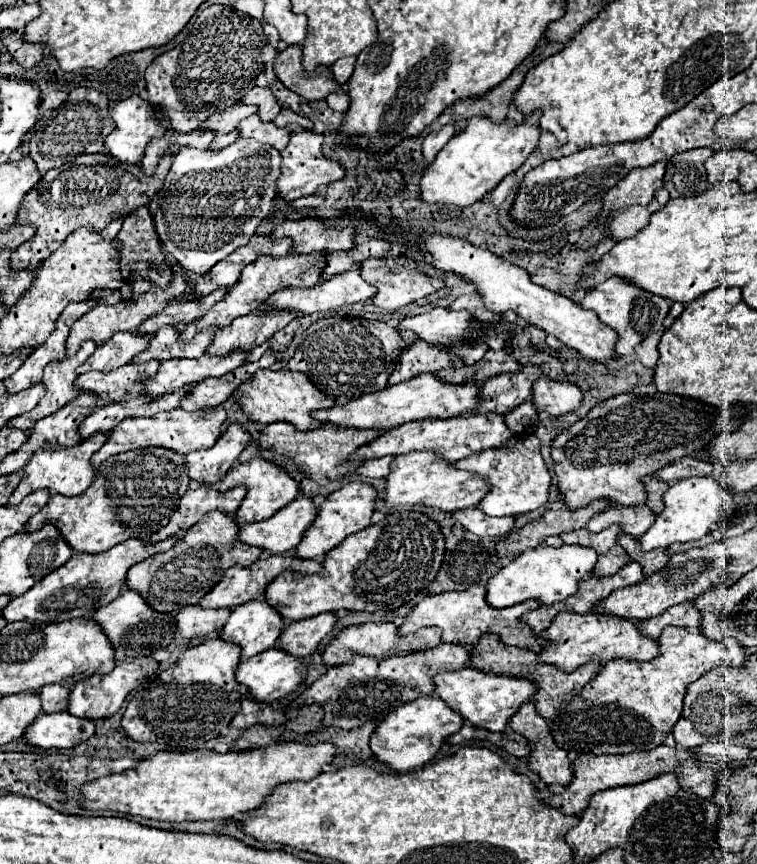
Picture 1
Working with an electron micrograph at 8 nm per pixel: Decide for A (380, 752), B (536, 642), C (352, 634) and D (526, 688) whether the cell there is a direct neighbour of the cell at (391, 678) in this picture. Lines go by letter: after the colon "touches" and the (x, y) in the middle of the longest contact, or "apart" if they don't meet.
A: touches (405, 703)
B: touches (456, 643)
C: touches (386, 657)
D: touches (434, 677)

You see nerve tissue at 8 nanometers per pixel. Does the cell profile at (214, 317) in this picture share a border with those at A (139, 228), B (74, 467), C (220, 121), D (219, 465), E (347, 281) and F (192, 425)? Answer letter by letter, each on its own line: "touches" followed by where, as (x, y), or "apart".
A: apart
B: apart
C: apart
D: apart
E: touches (293, 286)
F: apart

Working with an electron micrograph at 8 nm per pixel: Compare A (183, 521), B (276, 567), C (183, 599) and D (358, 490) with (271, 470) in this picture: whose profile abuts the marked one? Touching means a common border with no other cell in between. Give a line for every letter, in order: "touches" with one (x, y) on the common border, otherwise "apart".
A: touches (230, 489)
B: apart
C: touches (237, 520)
D: apart

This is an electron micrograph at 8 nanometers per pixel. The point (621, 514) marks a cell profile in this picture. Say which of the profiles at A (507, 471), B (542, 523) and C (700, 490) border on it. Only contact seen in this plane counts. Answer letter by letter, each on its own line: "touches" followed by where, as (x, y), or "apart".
A: apart
B: touches (597, 514)
C: touches (649, 528)

